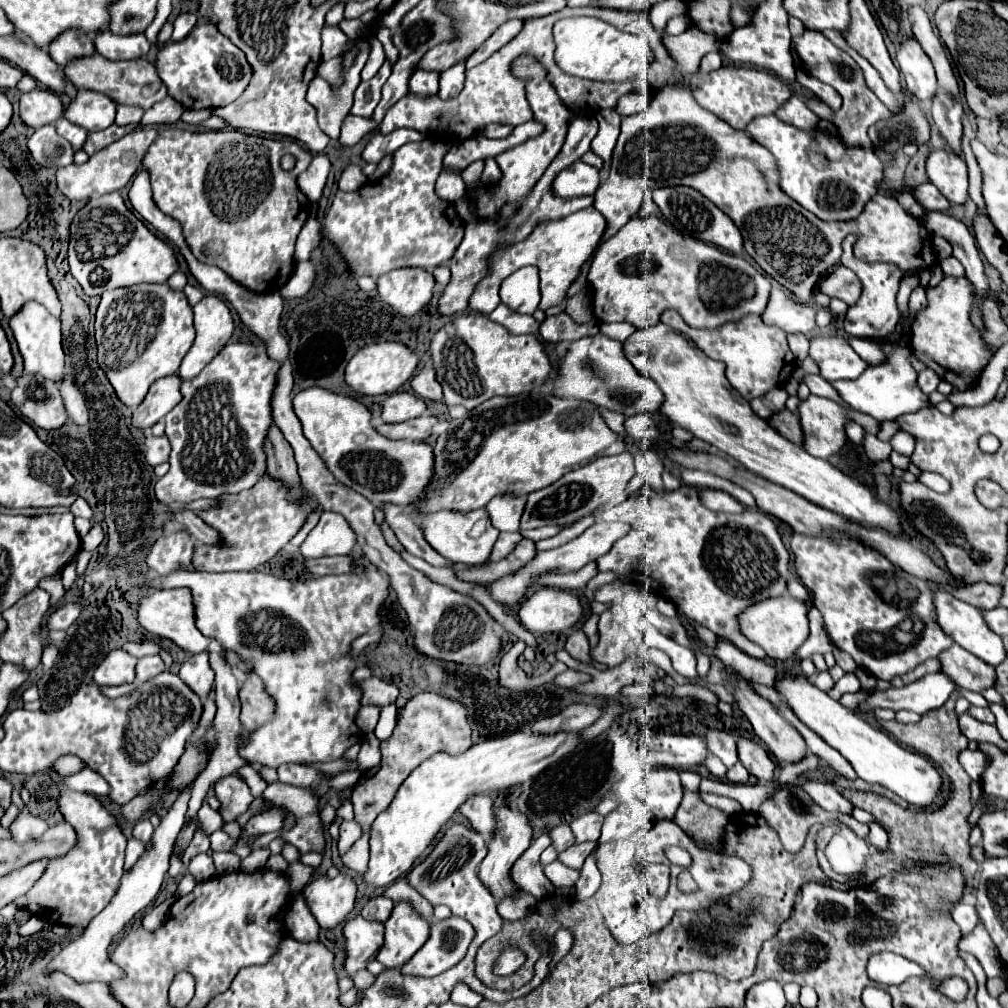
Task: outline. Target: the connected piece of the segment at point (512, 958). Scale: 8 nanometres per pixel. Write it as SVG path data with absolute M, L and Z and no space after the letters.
M505 949L505 953L499 957L497 965L495 965L495 973L497 975L509 975L515 969L521 967L521 963L525 961L525 955L517 949Z

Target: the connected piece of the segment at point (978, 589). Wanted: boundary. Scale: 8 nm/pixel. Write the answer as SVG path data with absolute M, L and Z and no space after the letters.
M979 581L979 583L969 585L969 593L953 593L953 595L971 603L971 605L985 605L985 609L991 609L993 605L999 605L1003 587Z

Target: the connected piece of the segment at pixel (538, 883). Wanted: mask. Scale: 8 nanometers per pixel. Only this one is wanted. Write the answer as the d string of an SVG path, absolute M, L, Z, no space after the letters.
M541 835L537 837L529 849L515 861L513 869L511 869L511 881L521 887L523 891L531 893L537 901L553 895L553 885L551 881L545 877L543 873L543 865L539 863L539 855L551 845L549 835Z

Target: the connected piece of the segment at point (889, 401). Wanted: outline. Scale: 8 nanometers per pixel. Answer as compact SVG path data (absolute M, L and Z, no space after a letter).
M895 347L887 363L879 367L867 367L865 373L855 381L829 381L831 387L841 395L841 399L877 421L893 421L903 413L913 413L927 407L927 395L917 387L917 371L911 365L911 351L907 347Z

